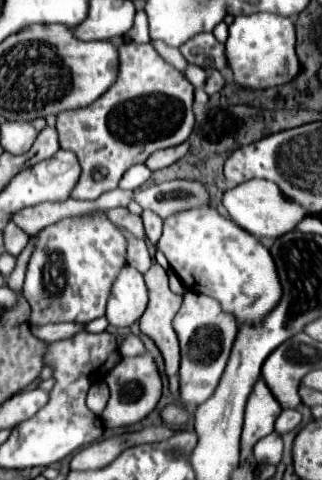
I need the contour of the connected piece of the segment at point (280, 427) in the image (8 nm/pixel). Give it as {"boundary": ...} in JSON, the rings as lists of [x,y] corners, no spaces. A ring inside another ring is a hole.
{"boundary":[[[283,409],[283,413],[275,421],[275,431],[277,433],[289,433],[289,431],[297,429],[301,425],[301,421],[303,421],[303,415],[297,409]]]}

